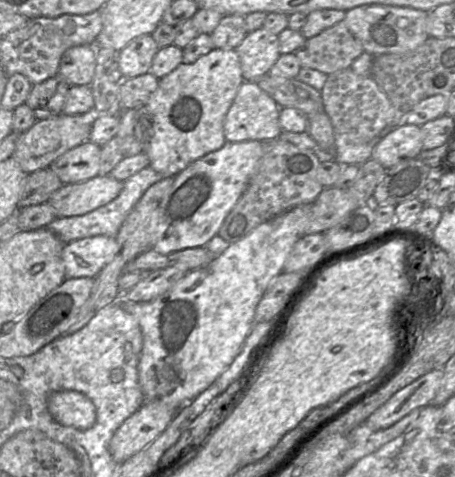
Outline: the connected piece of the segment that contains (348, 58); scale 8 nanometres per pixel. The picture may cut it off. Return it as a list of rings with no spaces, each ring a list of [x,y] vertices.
[[[341,21],[306,39],[294,53],[301,67],[332,74],[350,68],[363,52],[361,42],[351,33],[345,22]]]

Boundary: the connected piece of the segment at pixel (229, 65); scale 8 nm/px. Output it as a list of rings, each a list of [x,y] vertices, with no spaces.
[[[214,48],[193,63],[182,62],[159,79],[156,90],[144,106],[152,127],[145,153],[151,167],[163,177],[174,177],[194,161],[219,150],[226,143],[224,120],[243,83],[236,50]]]

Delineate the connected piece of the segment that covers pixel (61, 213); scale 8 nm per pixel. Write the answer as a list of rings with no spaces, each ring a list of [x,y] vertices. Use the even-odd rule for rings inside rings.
[[[98,175],[84,182],[63,185],[50,196],[48,202],[57,210],[59,218],[80,216],[110,203],[120,194],[122,189],[123,182],[110,175]]]

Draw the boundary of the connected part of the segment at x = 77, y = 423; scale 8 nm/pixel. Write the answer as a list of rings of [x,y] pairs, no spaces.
[[[73,390],[52,392],[48,410],[59,423],[80,430],[91,428],[96,421],[96,408],[83,393]]]

